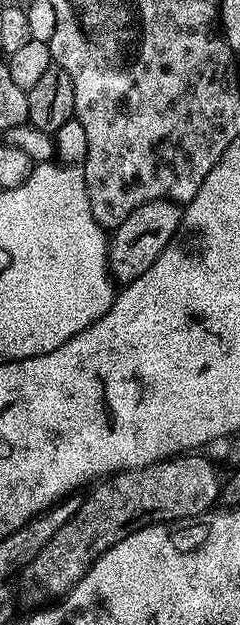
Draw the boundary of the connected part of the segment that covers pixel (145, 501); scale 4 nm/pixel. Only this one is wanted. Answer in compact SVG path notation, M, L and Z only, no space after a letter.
M184 453L160 459L148 467L120 471L102 480L94 488L96 491L80 502L77 513L45 541L37 557L23 568L24 601L62 599L108 549L140 527L168 521L191 521L214 508L221 495L221 481L215 477L216 466L207 459L203 453Z

